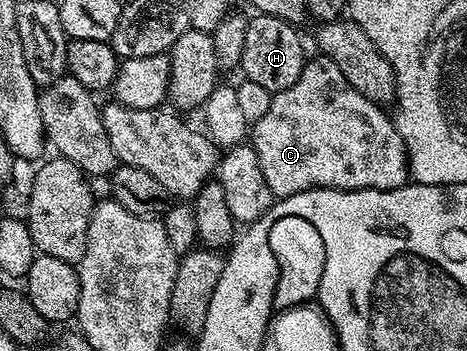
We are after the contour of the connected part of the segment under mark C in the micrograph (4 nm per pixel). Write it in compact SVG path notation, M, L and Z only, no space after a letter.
M320 54L314 55L315 58L306 59L303 74L299 74L299 82L295 82L295 86L287 86L287 90L273 93L273 101L271 106L267 108L267 114L263 114L263 118L259 118L251 128L251 143L255 154L259 154L259 164L263 169L263 176L267 178L267 184L271 186L274 197L284 198L294 196L300 192L306 192L312 188L338 188L339 190L391 190L392 188L401 188L410 179L409 174L409 155L405 153L405 143L399 133L397 133L397 125L391 119L382 105L371 102L367 98L363 98L363 94L359 94L359 90L355 90L355 86L351 86L351 82L347 82L347 78L343 78L343 73L339 71L339 66L335 66L335 62L331 62L327 57Z

